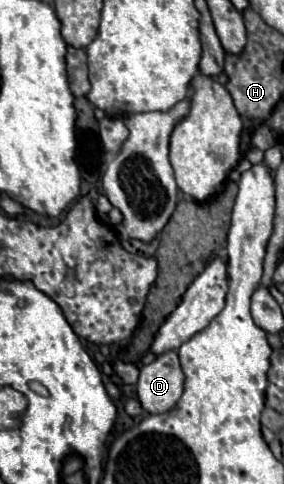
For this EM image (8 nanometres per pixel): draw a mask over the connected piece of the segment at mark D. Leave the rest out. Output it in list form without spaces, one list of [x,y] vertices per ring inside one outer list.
[[[175,351],[159,355],[153,363],[141,369],[137,381],[137,397],[143,409],[151,415],[167,413],[175,407],[183,393],[185,375]]]

